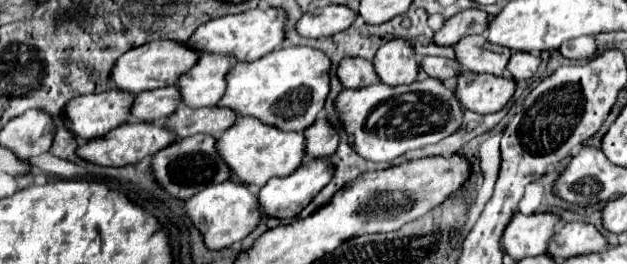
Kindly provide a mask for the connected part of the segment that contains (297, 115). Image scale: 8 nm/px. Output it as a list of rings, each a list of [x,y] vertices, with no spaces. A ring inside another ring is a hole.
[[[286,46],[262,56],[250,64],[234,64],[226,74],[226,92],[216,104],[230,108],[236,116],[252,116],[262,124],[286,130],[304,132],[324,108],[330,92],[330,60],[310,46]]]

